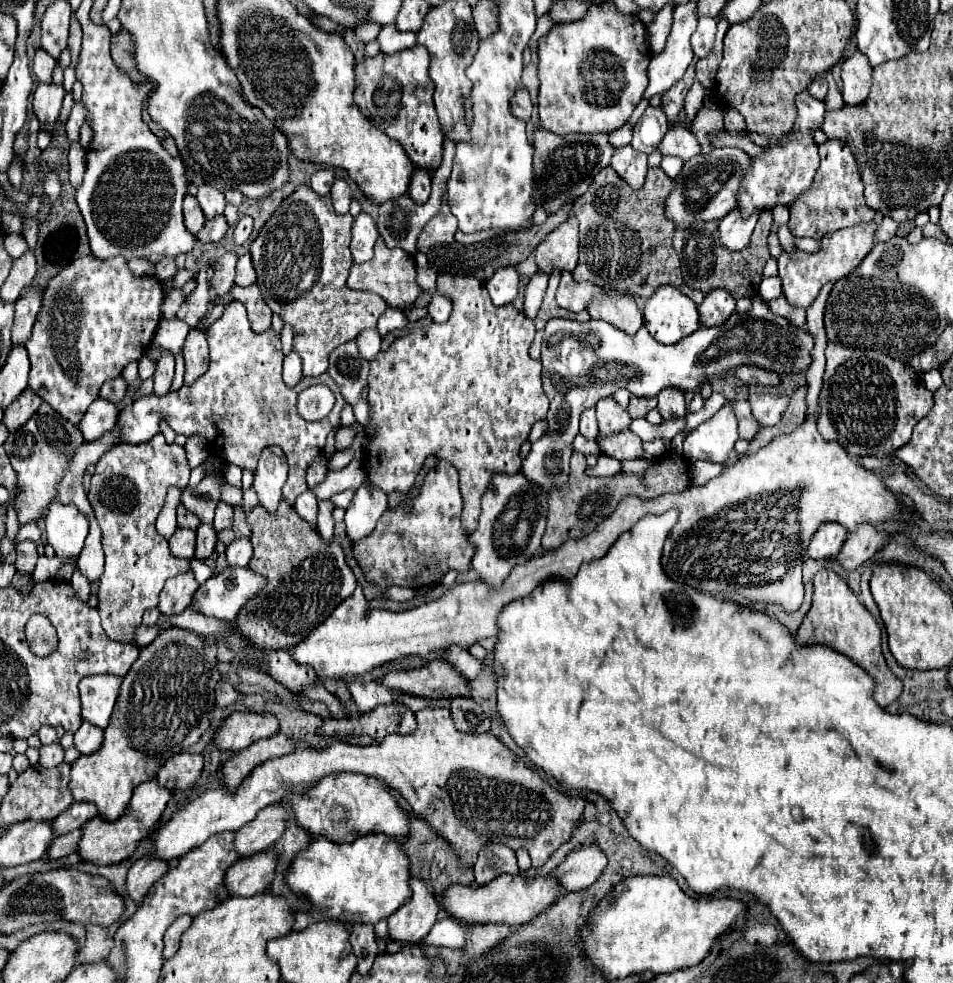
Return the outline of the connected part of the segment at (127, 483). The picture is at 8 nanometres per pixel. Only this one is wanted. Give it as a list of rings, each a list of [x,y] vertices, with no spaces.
[[[156,433],[150,441],[138,443],[138,445],[122,445],[114,447],[114,451],[106,451],[98,463],[96,473],[92,475],[88,501],[94,509],[96,521],[102,529],[102,547],[106,555],[106,567],[100,577],[100,589],[98,589],[98,611],[102,617],[102,627],[106,635],[114,641],[122,643],[134,643],[132,633],[142,623],[142,615],[146,609],[152,609],[158,605],[158,595],[166,583],[166,579],[188,571],[188,561],[178,559],[170,553],[168,541],[156,531],[156,517],[164,505],[164,497],[168,487],[186,487],[190,479],[190,467],[186,461],[184,447],[176,443],[166,443],[160,433]]]

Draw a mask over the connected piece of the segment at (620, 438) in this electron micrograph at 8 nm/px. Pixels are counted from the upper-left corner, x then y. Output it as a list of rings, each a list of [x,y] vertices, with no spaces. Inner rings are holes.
[[[624,429],[612,437],[598,437],[598,445],[600,445],[600,451],[604,455],[616,457],[620,461],[642,459],[642,455],[644,455],[640,437],[636,437],[630,429]]]

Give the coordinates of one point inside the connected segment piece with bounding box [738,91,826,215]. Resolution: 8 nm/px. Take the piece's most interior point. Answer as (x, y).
(781, 174)

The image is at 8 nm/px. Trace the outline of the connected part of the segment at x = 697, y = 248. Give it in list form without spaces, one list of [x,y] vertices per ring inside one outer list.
[[[762,211],[759,214],[750,241],[742,251],[730,251],[722,247],[722,243],[718,241],[718,221],[720,219],[704,223],[698,221],[692,223],[690,227],[674,227],[672,245],[680,257],[684,281],[688,283],[688,287],[700,289],[702,293],[710,293],[714,289],[726,289],[734,299],[758,295],[758,287],[762,281],[762,267],[770,257],[766,239],[770,233],[770,225],[773,223],[771,211]]]

